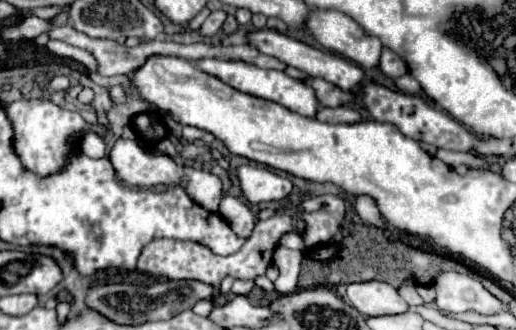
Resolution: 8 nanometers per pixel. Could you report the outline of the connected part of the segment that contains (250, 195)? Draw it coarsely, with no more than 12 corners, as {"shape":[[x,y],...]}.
{"shape":[[241,166],[237,178],[251,204],[279,202],[289,178],[259,166]]}

